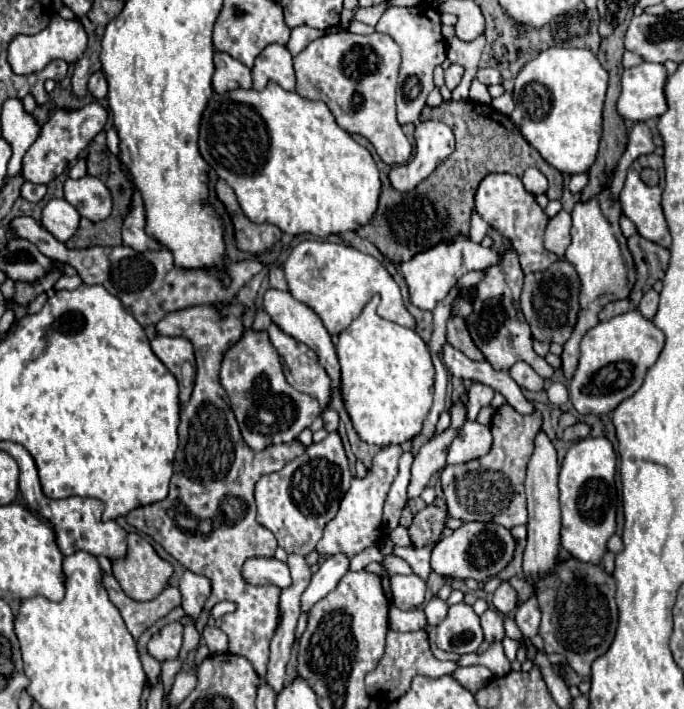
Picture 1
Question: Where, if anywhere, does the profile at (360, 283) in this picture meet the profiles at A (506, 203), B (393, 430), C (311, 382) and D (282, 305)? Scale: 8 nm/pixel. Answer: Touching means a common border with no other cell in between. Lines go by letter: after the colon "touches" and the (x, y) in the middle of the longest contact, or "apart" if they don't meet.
A: apart
B: touches (378, 315)
C: apart
D: touches (312, 310)

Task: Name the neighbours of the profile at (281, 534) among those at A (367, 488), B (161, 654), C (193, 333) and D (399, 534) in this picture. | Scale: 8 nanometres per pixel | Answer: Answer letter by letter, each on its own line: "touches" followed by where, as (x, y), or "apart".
A: touches (336, 513)
B: apart
C: touches (256, 509)
D: apart

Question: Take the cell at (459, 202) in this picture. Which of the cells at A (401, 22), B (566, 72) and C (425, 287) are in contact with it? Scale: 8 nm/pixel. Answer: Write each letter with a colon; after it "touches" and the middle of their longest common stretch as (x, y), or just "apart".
A: touches (420, 113)
B: touches (533, 146)
C: touches (434, 247)

